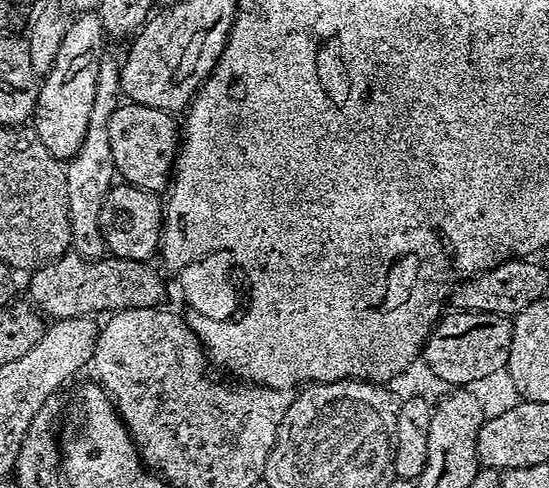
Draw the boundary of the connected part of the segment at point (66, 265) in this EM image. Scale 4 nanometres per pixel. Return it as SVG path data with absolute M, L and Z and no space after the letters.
M66 254L52 264L42 264L32 273L29 280L29 296L38 312L46 317L53 318L58 315L57 304L62 313L98 314L108 313L110 310L122 308L155 308L162 303L165 296L165 280L159 273L153 272L154 265L143 260L127 260L124 256L106 255L101 260L87 260L76 254Z

